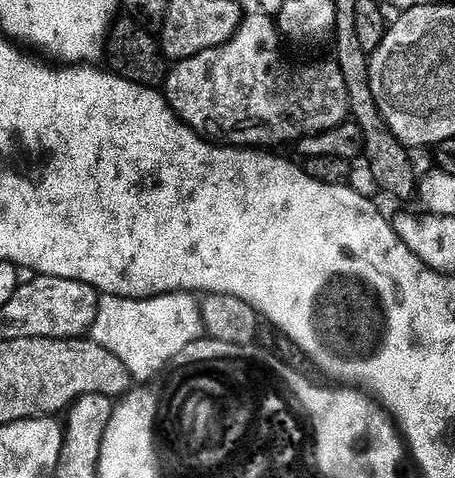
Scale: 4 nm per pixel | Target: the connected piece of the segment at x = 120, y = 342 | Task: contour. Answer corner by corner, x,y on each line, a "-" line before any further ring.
176,292
157,294
154,298
128,298
128,306
124,306
124,298
121,298
119,302
112,302
108,318
94,318
96,345
118,356
136,380
154,377
171,358
178,357
205,334
204,318
200,315
197,299
176,302

